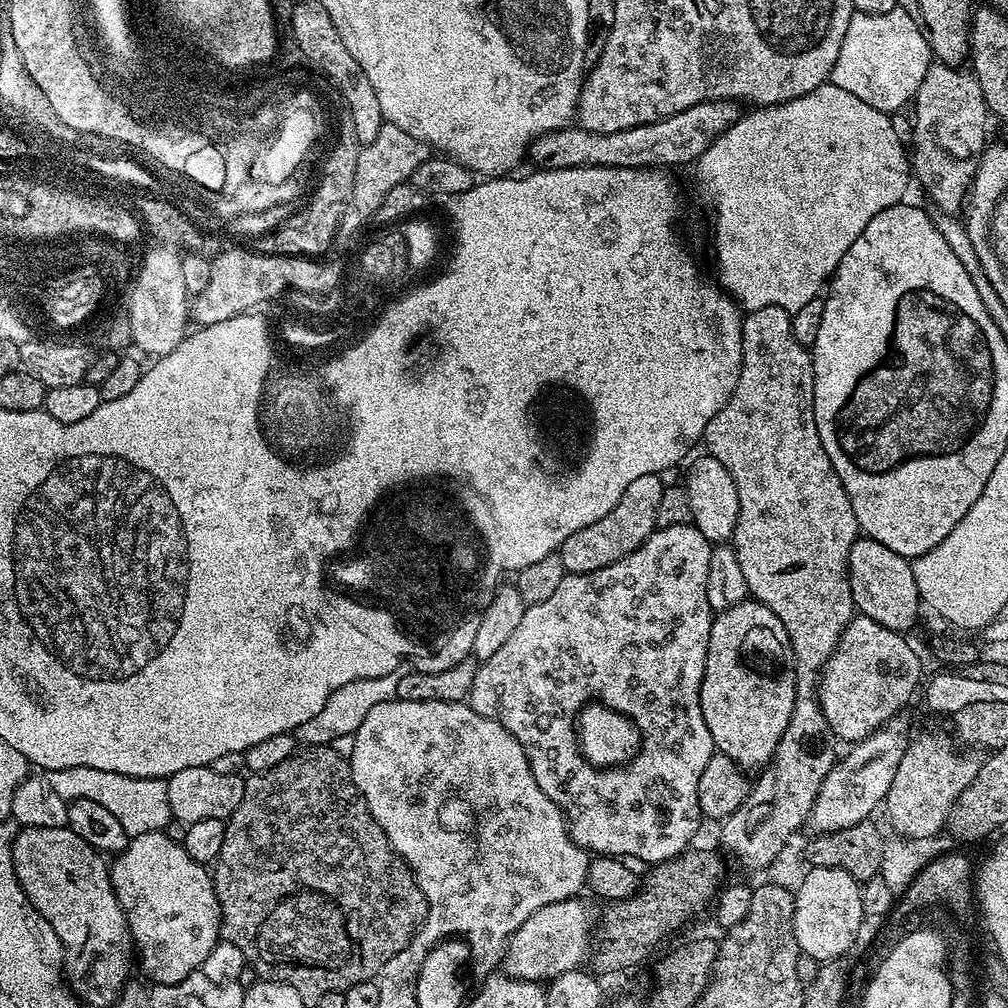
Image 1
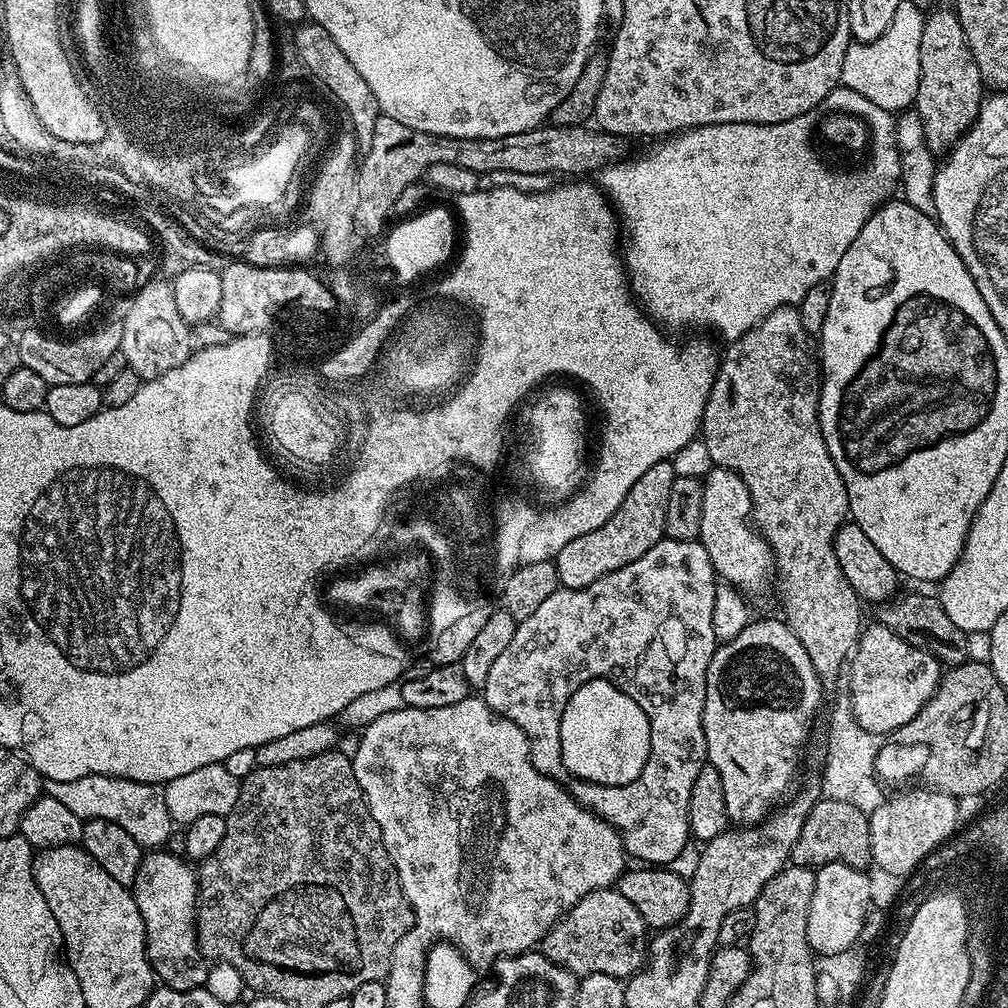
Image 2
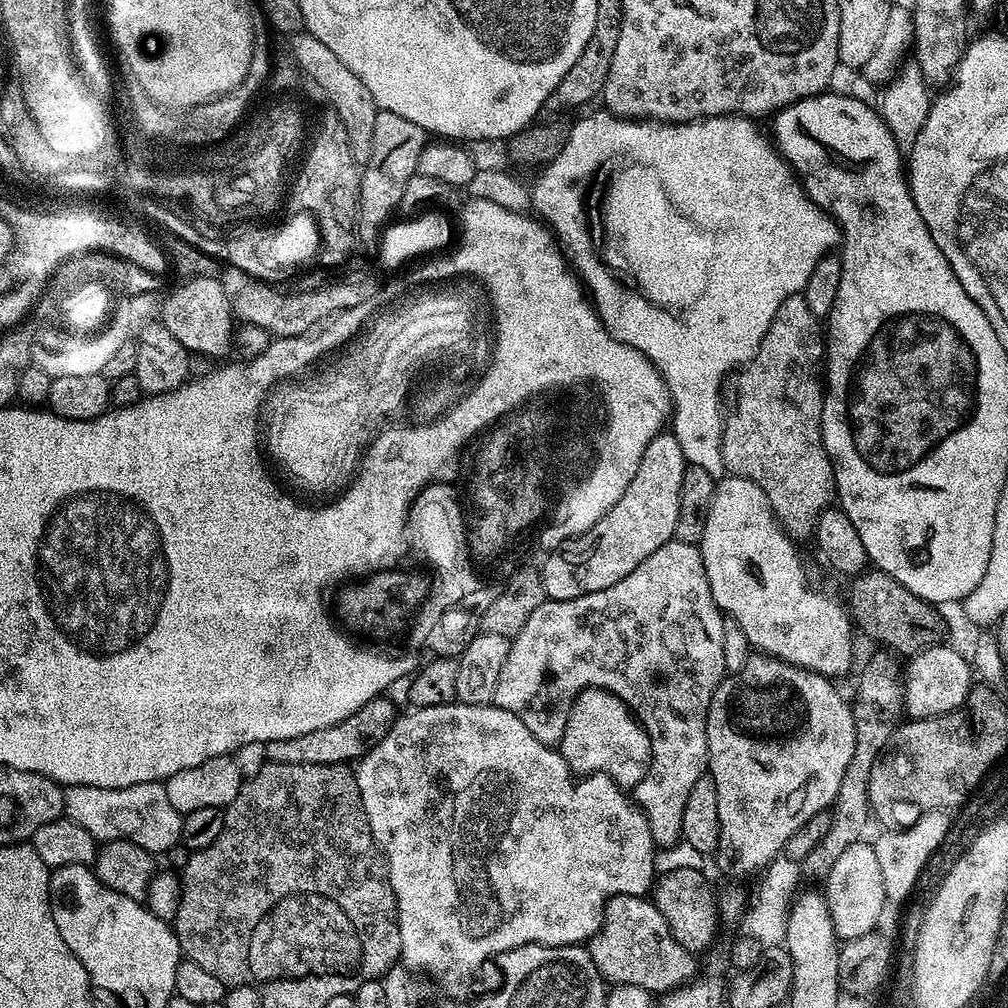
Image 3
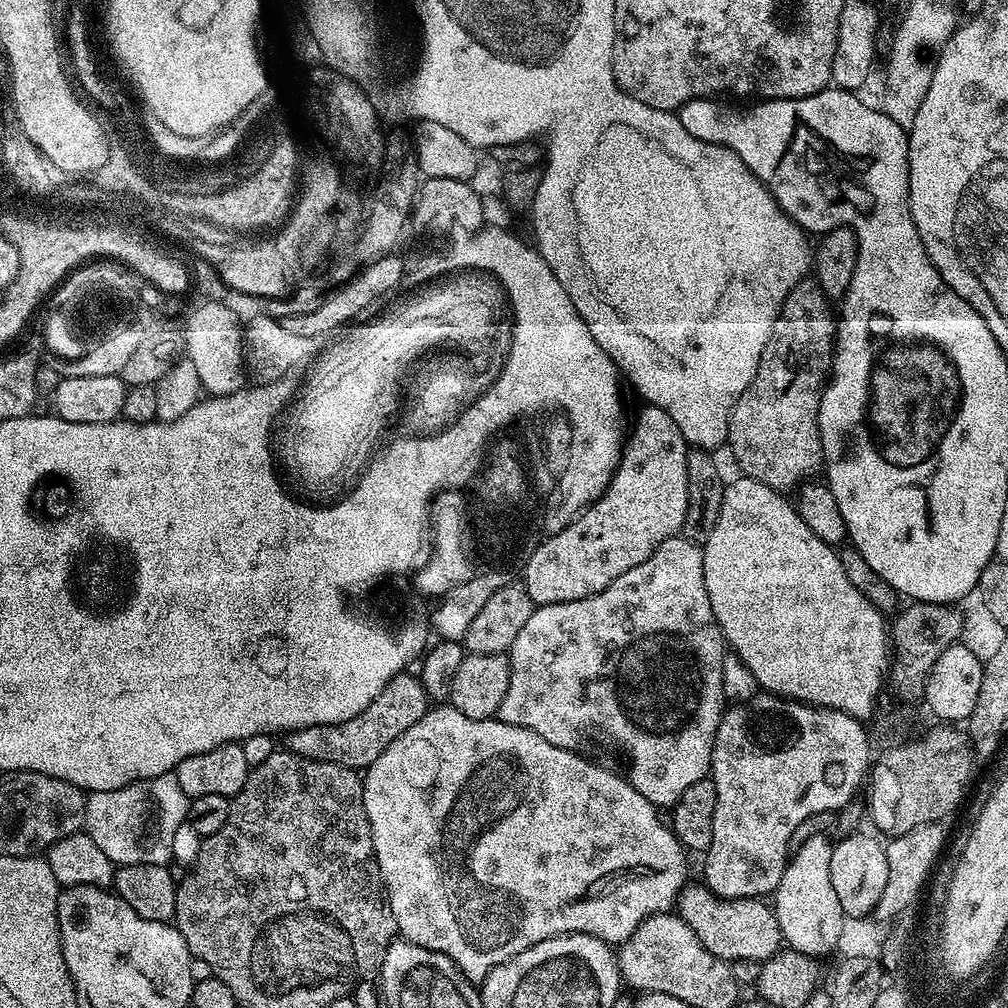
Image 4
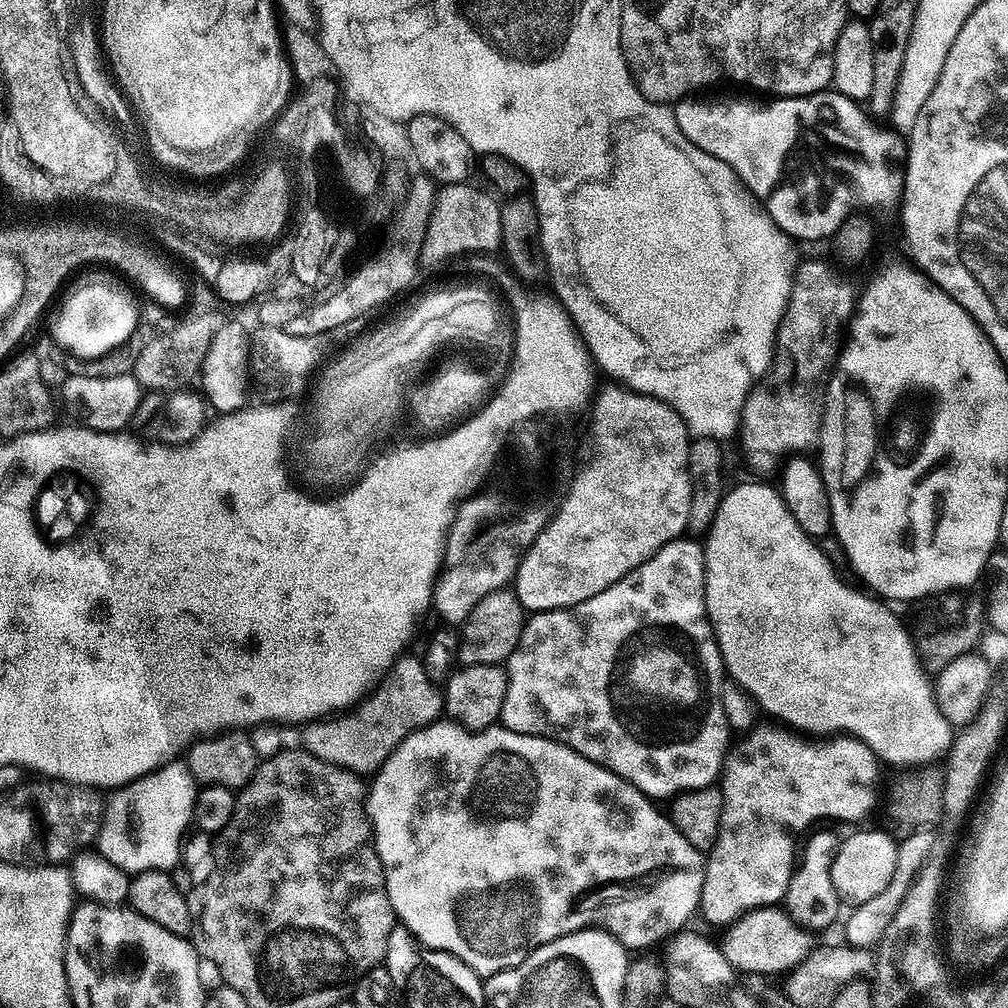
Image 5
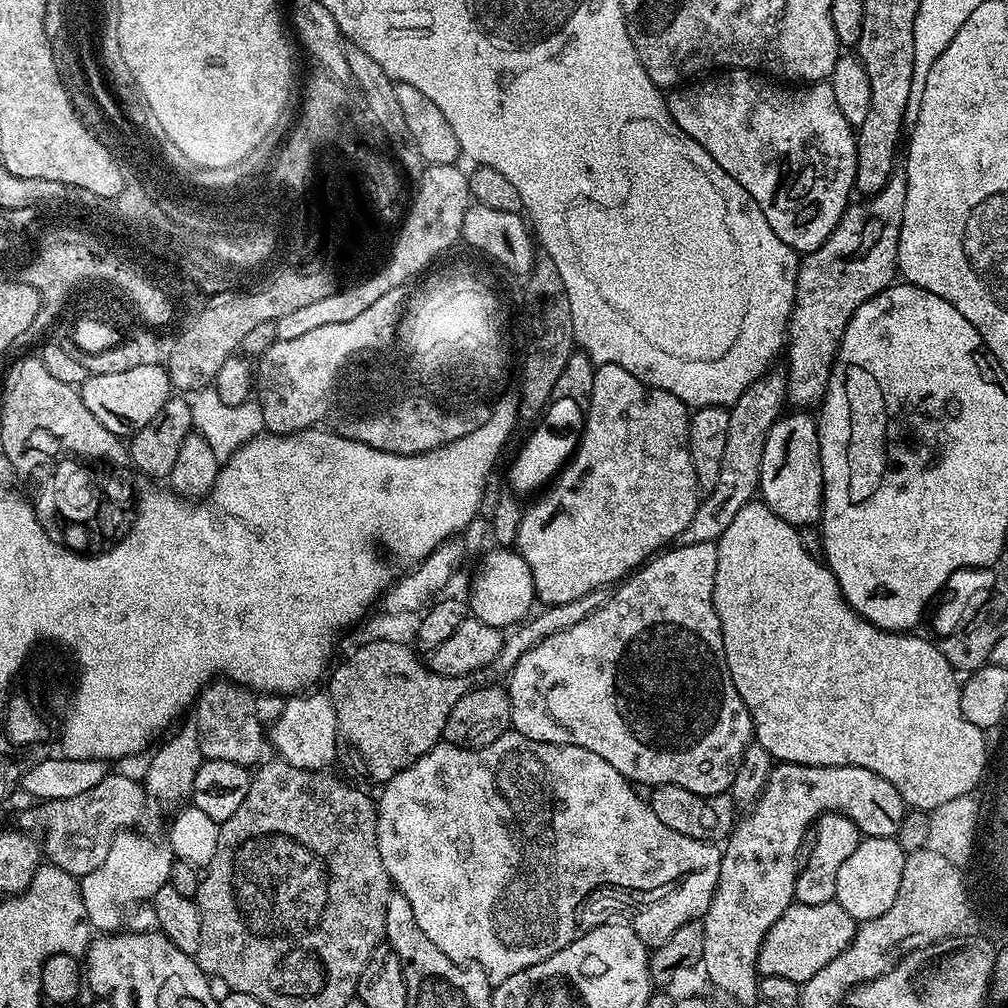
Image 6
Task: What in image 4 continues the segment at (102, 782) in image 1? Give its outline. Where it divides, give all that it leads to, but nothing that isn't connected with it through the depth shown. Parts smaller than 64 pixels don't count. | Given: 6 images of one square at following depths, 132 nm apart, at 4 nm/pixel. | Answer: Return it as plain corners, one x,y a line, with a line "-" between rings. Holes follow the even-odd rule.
171,775
139,780
118,790
90,792
86,796
83,831
116,866
168,864
173,859
176,835
180,827
185,827
189,803
189,796

